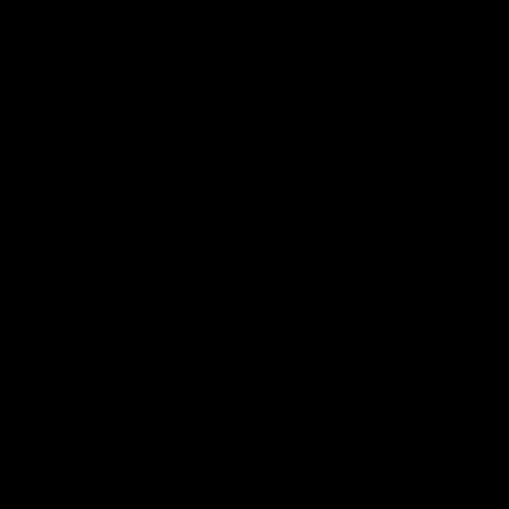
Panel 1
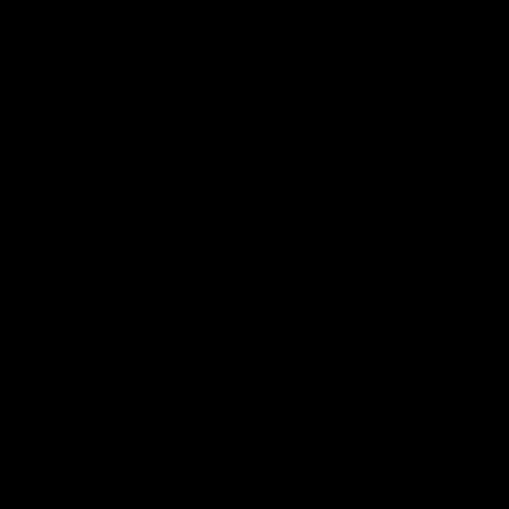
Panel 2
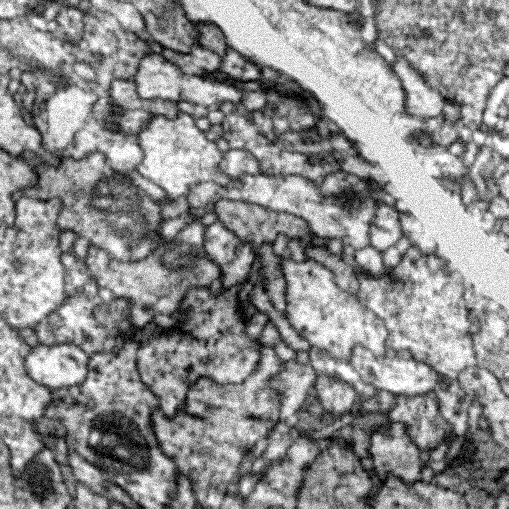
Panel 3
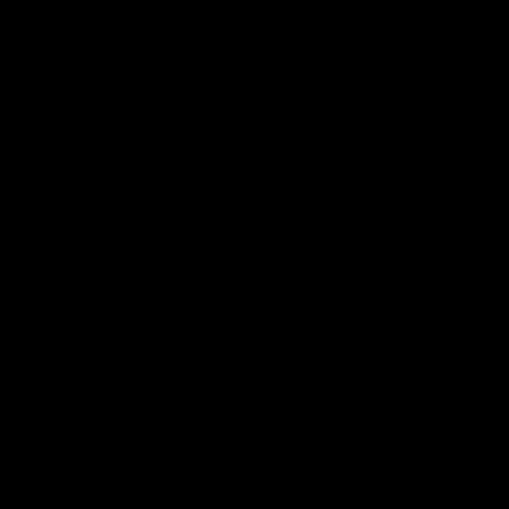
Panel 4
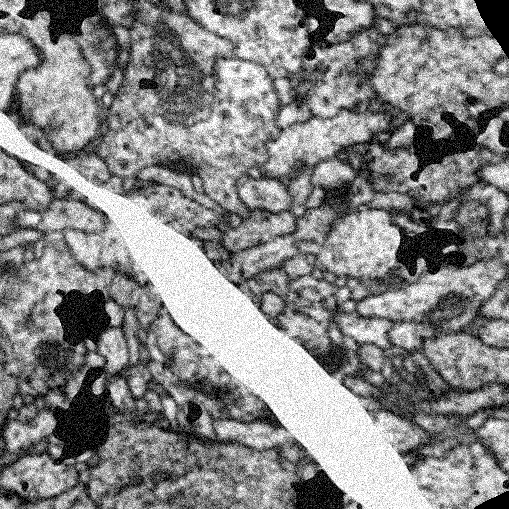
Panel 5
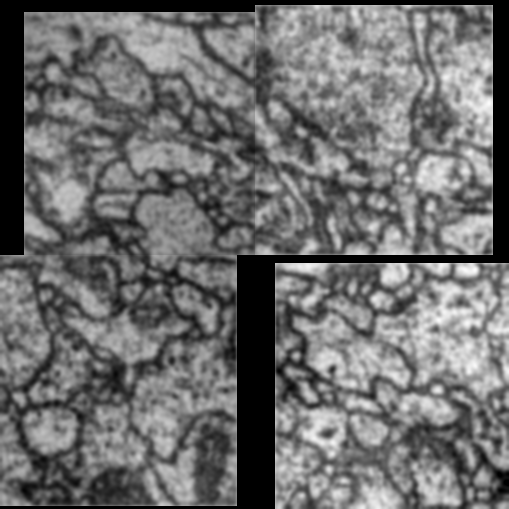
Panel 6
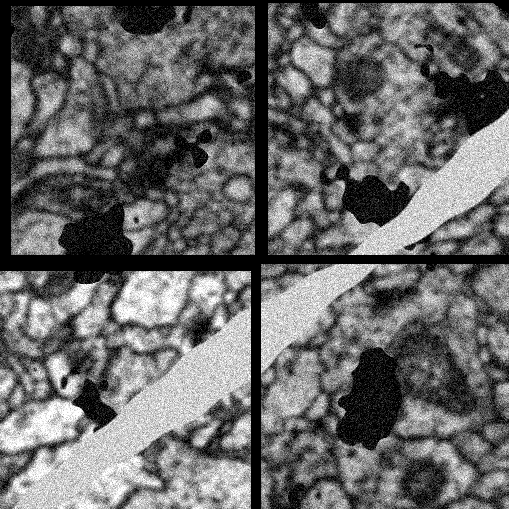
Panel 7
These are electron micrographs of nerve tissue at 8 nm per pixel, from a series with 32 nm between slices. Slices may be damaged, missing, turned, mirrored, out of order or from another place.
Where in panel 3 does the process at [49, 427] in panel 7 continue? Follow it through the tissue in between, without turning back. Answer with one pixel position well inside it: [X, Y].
[9, 131]

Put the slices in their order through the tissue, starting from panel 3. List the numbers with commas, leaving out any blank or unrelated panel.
3, 6, 5, 7

